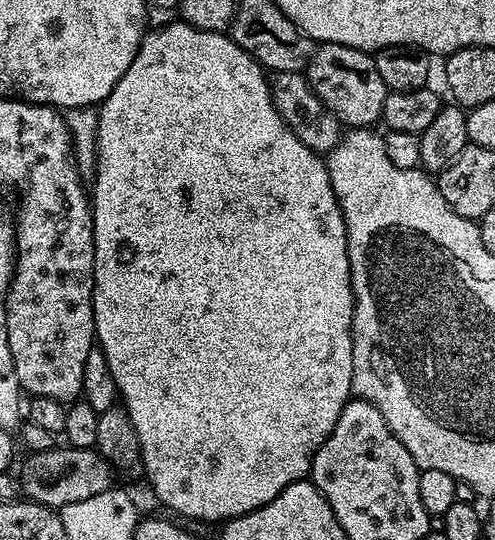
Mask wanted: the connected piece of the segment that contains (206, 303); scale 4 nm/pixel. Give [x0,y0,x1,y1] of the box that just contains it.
[91,19,353,523]

